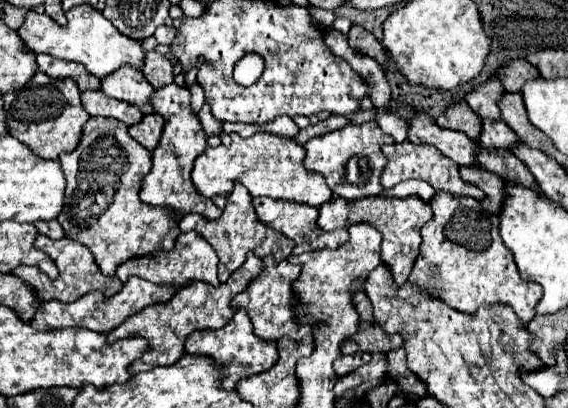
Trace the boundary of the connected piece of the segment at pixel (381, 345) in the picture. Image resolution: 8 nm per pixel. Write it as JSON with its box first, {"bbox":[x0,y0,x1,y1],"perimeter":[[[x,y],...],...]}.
{"bbox":[341,291,403,355],"perimeter":[[[363,291],[353,295],[353,303],[355,303],[355,309],[361,317],[359,319],[359,331],[349,341],[345,341],[345,345],[341,345],[343,355],[351,355],[351,353],[357,353],[357,351],[389,353],[393,349],[403,347],[403,337],[399,333],[389,335],[375,321],[373,307],[369,305],[369,297],[365,297]]]}

